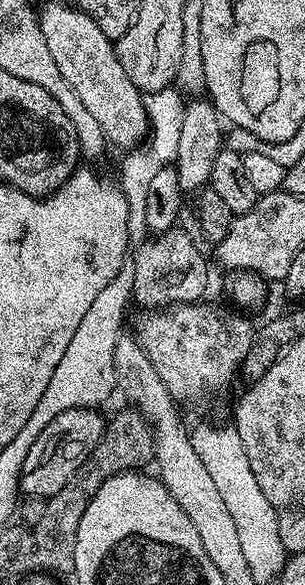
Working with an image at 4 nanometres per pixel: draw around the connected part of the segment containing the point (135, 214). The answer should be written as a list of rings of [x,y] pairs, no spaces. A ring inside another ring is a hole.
[[[168,86],[154,94],[145,94],[145,116],[147,119],[147,137],[143,144],[130,149],[129,154],[121,162],[121,179],[119,185],[123,196],[127,200],[127,232],[129,245],[136,248],[150,237],[147,228],[147,215],[145,202],[151,179],[165,166],[173,166],[179,152],[179,135],[183,129],[183,116],[185,115],[185,102],[177,88]]]

